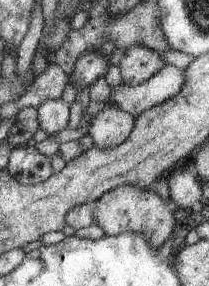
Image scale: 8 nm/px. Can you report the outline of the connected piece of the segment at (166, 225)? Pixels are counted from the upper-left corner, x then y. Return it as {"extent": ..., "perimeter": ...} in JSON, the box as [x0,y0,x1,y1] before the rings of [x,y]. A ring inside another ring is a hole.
{"extent":[93,186,176,248],"perimeter":[[[120,186],[106,192],[95,202],[93,222],[107,236],[119,236],[123,232],[143,234],[143,238],[151,244],[151,248],[161,248],[163,242],[171,237],[175,230],[176,216],[171,200],[163,200],[155,190],[139,188],[139,186]]]}

